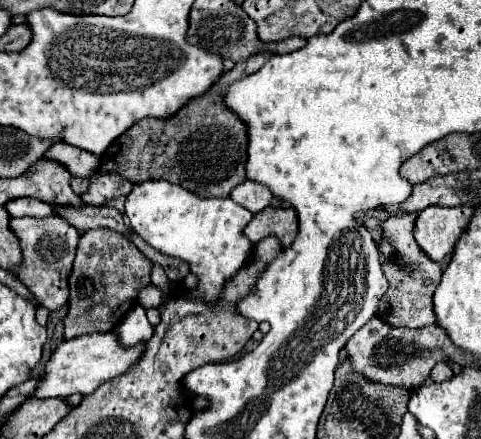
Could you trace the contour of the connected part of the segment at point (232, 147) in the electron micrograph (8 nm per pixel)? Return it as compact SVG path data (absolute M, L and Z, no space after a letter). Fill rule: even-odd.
M260 52L236 64L220 76L210 92L196 96L170 118L144 118L136 122L100 156L100 168L104 172L118 172L132 184L170 180L200 198L228 198L232 188L246 180L248 126L238 114L224 106L224 90L240 78L258 72L270 56L268 52Z

